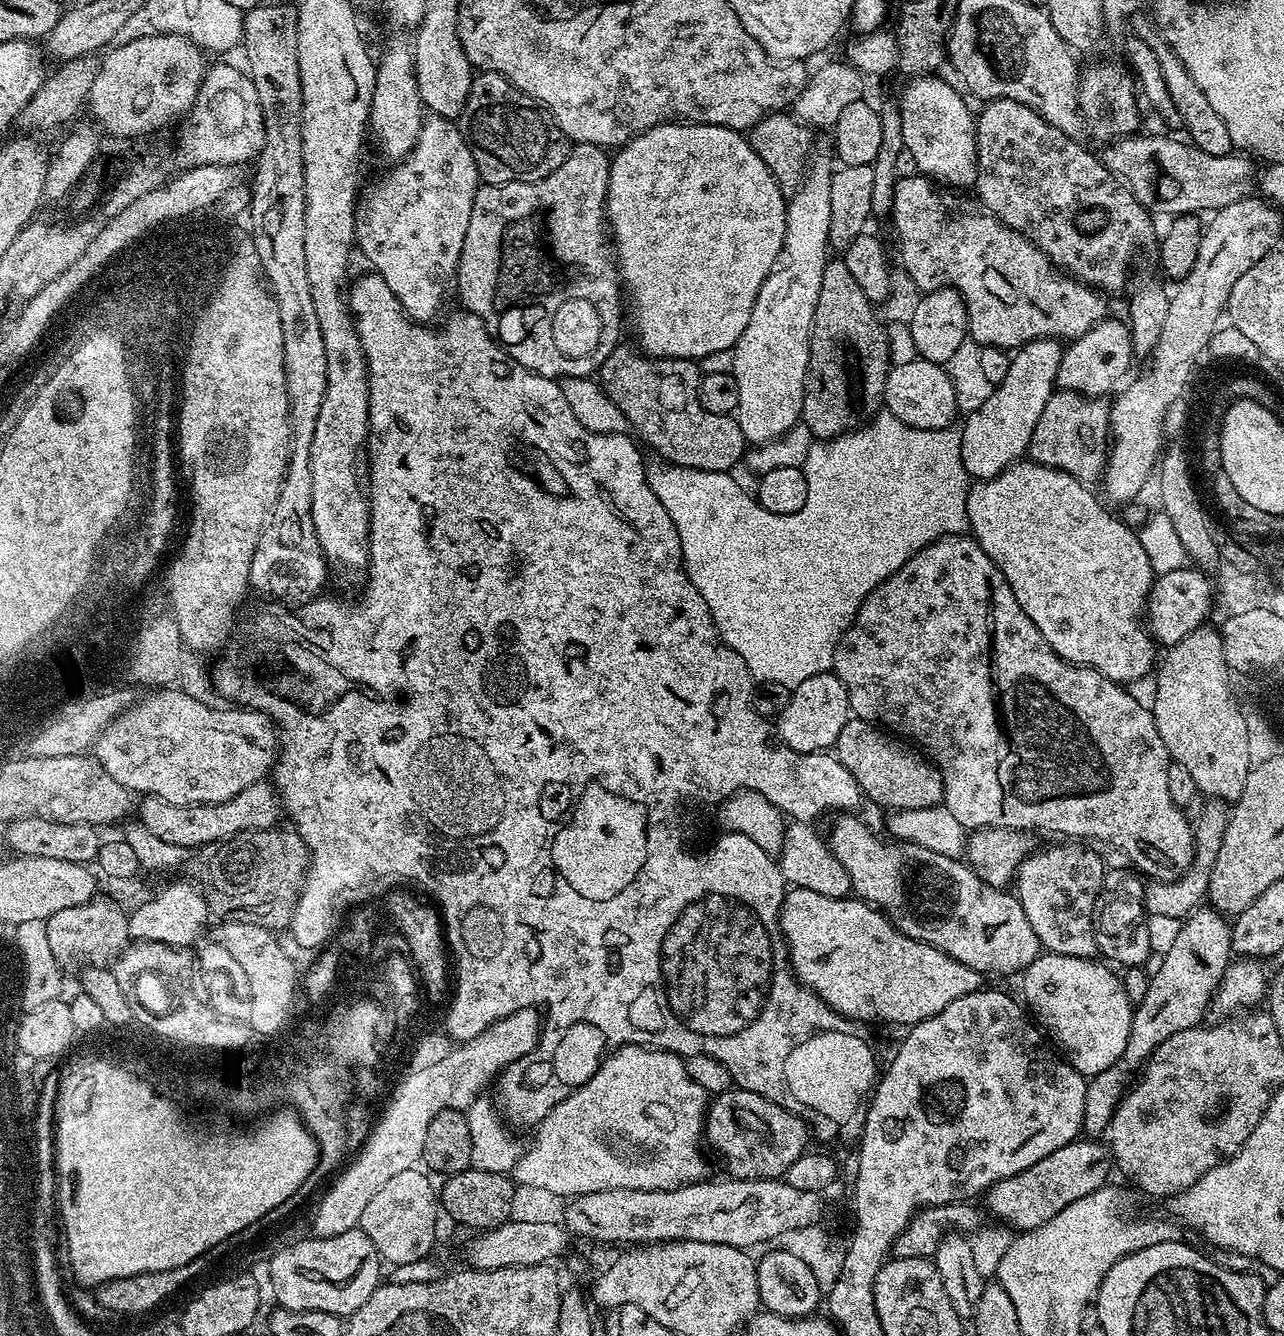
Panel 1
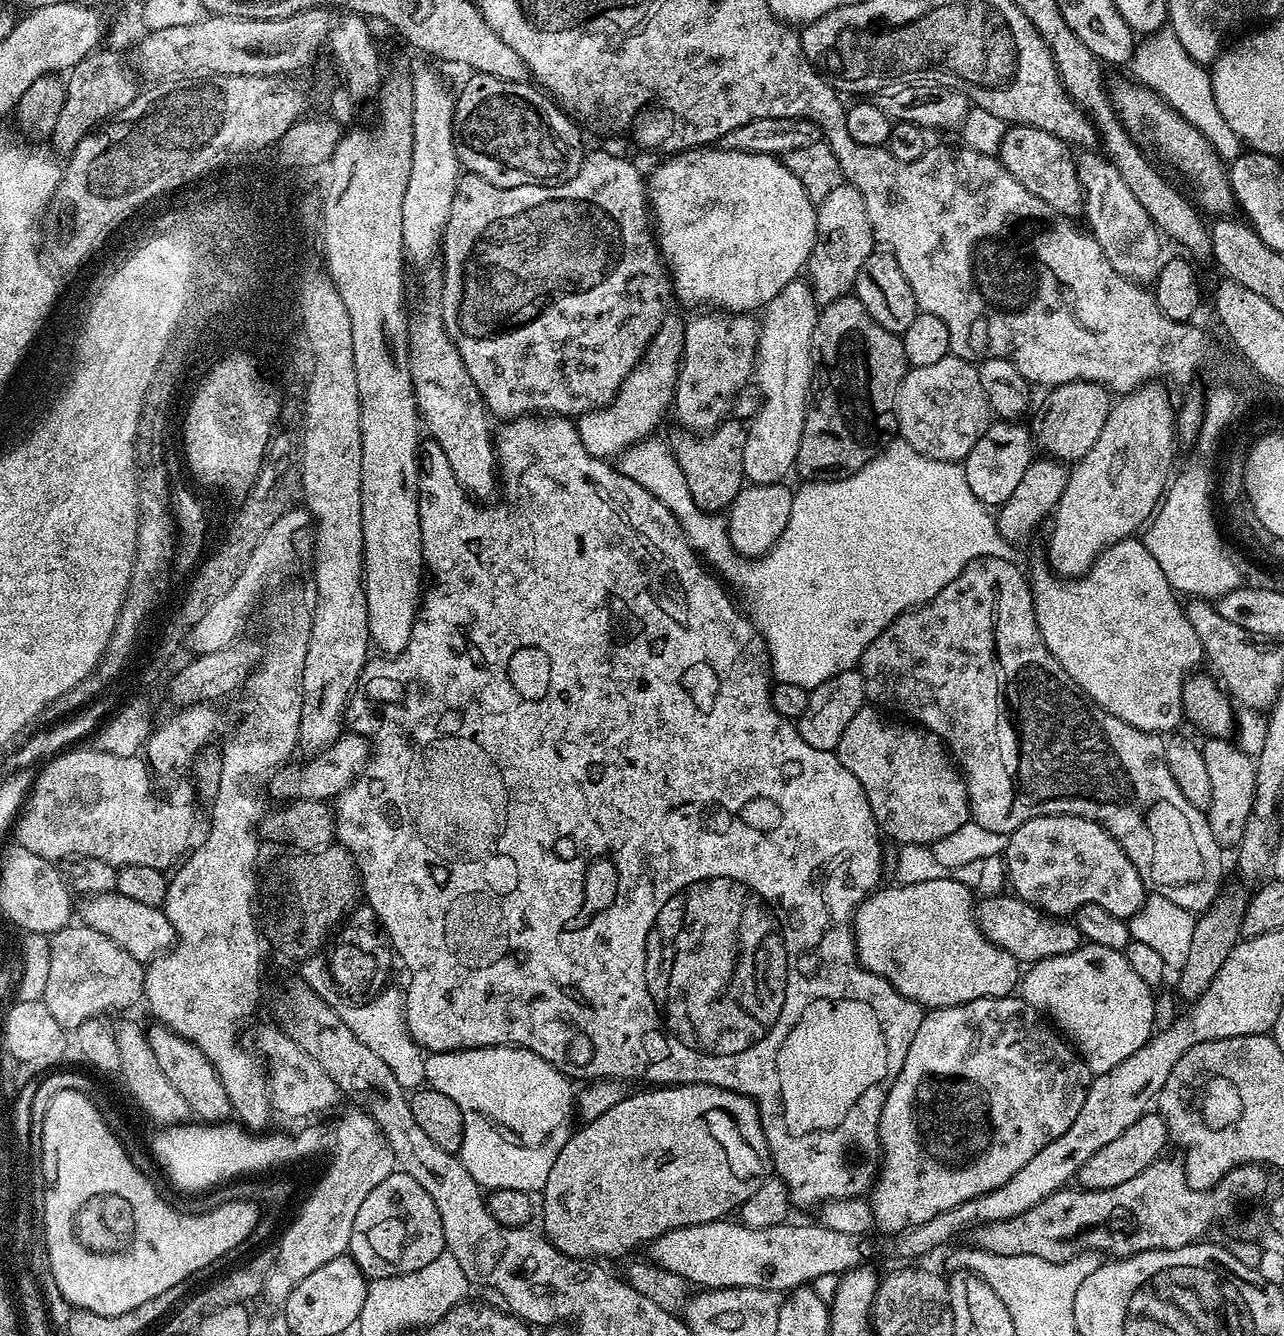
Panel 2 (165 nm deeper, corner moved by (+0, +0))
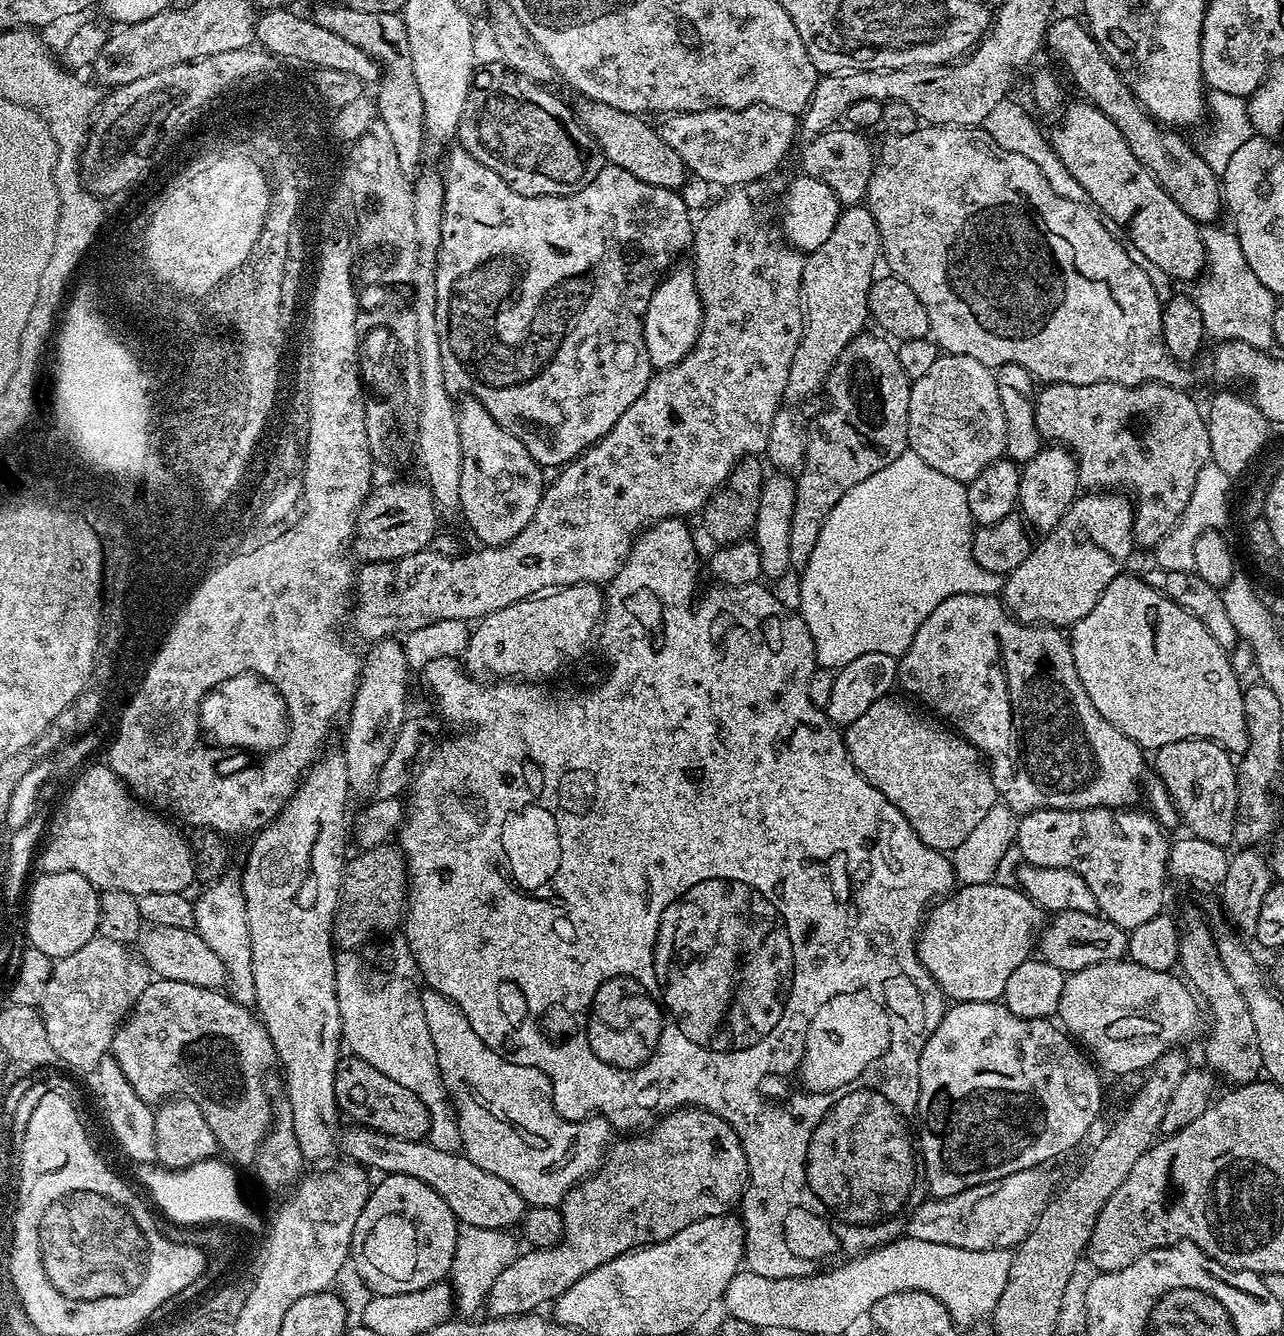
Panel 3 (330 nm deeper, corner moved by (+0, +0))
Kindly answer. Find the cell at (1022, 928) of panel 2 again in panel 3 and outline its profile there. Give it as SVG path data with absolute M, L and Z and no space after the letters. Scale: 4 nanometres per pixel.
M1057 912L1049 920L1052 921L1043 925L1038 936L1038 956L1059 972L1067 974L1107 960L1119 960L1128 951L1128 932L1099 914Z

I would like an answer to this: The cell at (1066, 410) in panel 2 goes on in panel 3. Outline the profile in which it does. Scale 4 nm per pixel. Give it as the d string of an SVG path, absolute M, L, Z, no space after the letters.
M1059 446L1041 447L1040 453L1020 468L1020 498L1018 512L1033 529L1046 534L1058 526L1058 522L1078 499L1080 475L1076 469L1076 458L1067 448Z

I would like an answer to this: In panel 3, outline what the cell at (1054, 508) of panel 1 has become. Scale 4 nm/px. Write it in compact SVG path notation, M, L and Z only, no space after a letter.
M1128 575L1116 576L1114 582L1110 582L1110 586L1106 586L1098 606L1094 606L1094 610L1090 610L1090 614L1086 614L1086 618L1082 618L1070 628L1074 666L1078 670L1082 690L1086 690L1090 702L1094 702L1094 710L1098 710L1098 714L1102 714L1102 718L1106 718L1106 722L1110 722L1110 726L1122 730L1122 734L1126 734L1126 738L1130 738L1137 746L1145 750L1155 750L1170 742L1198 738L1199 740L1215 740L1220 747L1228 749L1233 757L1243 756L1248 748L1246 714L1242 710L1244 688L1242 683L1240 684L1241 677L1232 669L1229 653L1222 646L1218 646L1218 642L1214 642L1214 638L1210 638L1206 626L1202 626L1202 622L1198 622L1198 618L1194 618L1194 614L1182 610L1182 606L1178 606L1173 600L1168 599L1158 590L1154 590L1139 575Z

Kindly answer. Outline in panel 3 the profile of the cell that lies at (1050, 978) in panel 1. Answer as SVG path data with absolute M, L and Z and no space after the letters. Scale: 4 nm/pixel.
M1121 958L1067 973L1060 991L1058 1017L1063 1031L1105 1073L1108 1071L1116 1076L1124 1076L1127 1072L1143 1073L1163 1052L1173 1046L1183 1045L1183 1040L1196 1028L1196 1004L1198 1000L1193 989L1179 975L1146 970L1146 966L1138 966L1127 958Z

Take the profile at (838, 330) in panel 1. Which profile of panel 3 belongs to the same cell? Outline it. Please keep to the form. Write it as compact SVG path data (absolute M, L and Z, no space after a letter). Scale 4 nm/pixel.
M868 335L855 336L846 350L838 354L838 362L834 362L822 389L823 395L828 395L828 404L832 409L825 416L817 418L816 429L813 432L811 429L806 436L804 466L795 477L796 505L790 526L790 565L796 570L803 570L810 562L810 553L822 530L822 521L828 517L838 498L842 498L842 494L846 494L850 486L866 482L870 474L878 474L878 470L890 466L894 458L909 451L908 411L912 381L899 365L895 347L883 335Z

